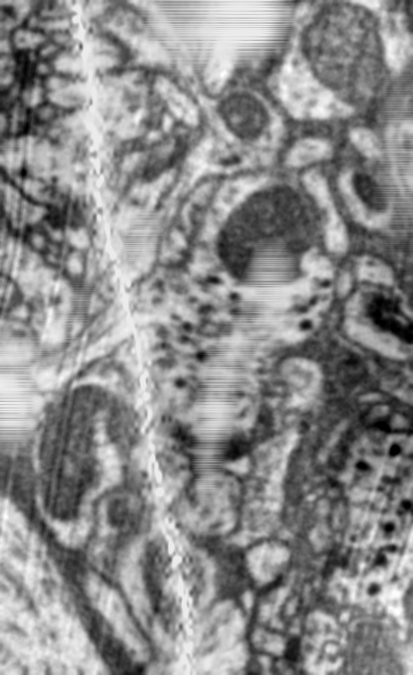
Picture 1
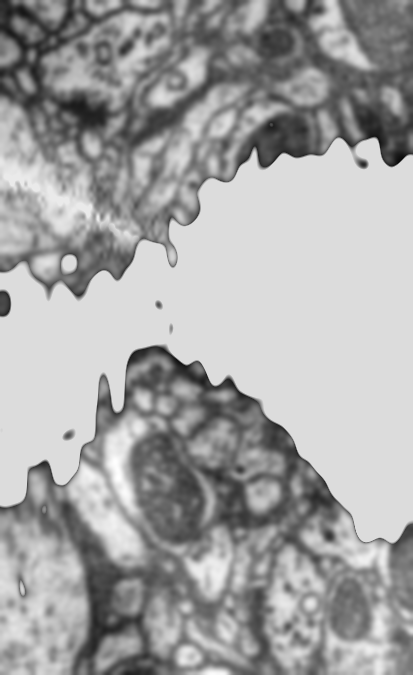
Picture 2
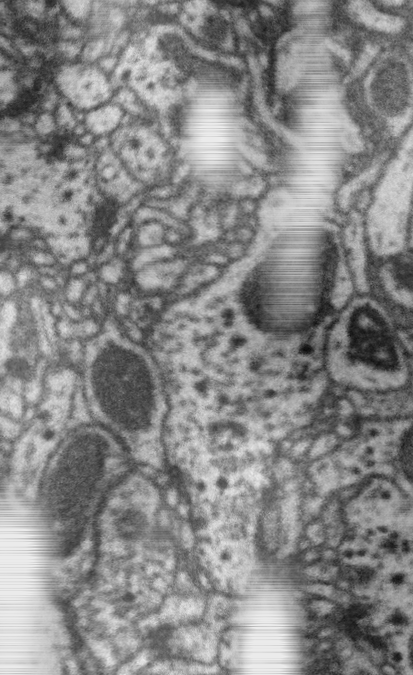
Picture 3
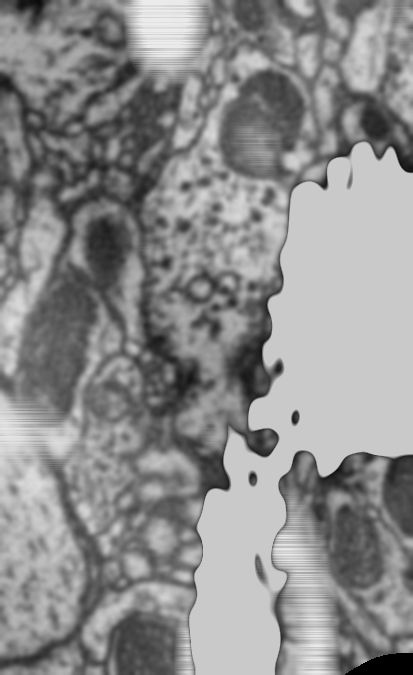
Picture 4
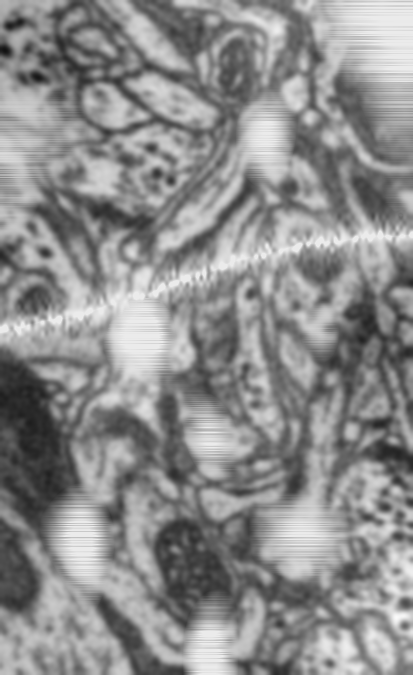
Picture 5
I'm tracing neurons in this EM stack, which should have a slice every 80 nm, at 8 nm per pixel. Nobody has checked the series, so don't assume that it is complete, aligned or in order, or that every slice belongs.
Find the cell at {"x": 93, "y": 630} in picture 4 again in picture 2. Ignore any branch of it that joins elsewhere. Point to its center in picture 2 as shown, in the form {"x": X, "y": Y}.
{"x": 115, "y": 647}

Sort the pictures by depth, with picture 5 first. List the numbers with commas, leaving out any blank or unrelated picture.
5, 2, 1, 4, 3

